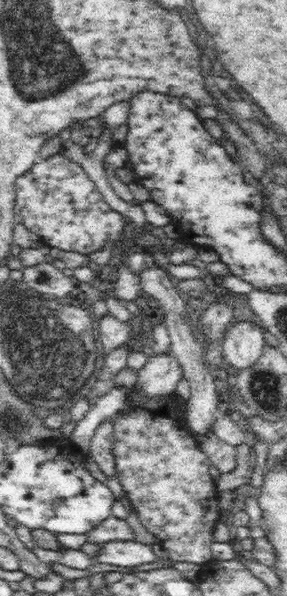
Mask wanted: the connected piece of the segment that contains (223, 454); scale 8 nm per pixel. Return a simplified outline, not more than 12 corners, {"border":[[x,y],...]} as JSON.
{"border":[[192,432],[199,450],[229,473],[237,466],[236,448],[215,432]]}

